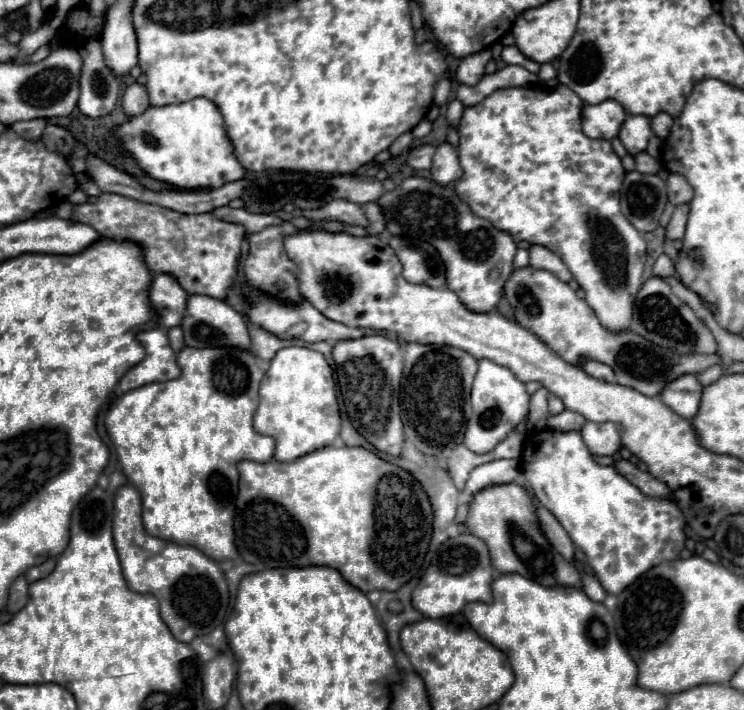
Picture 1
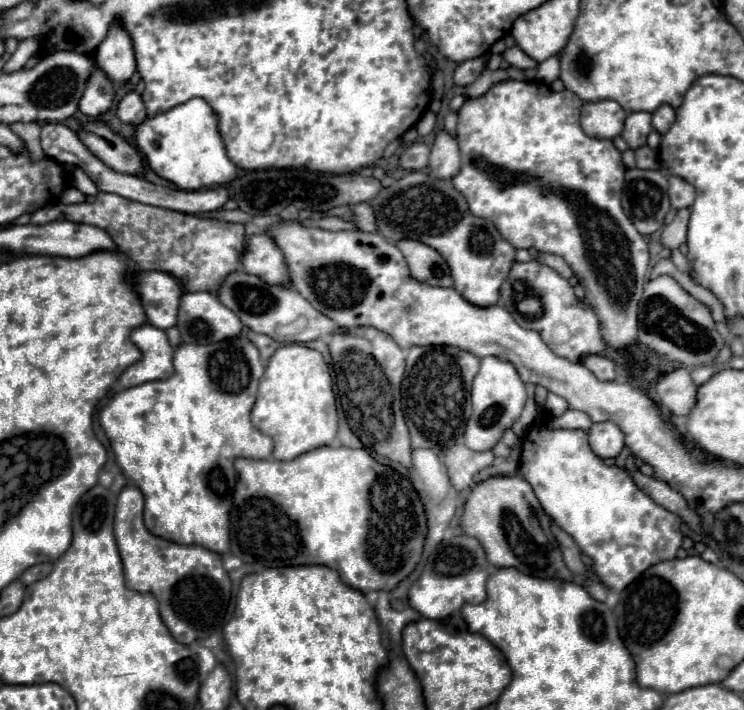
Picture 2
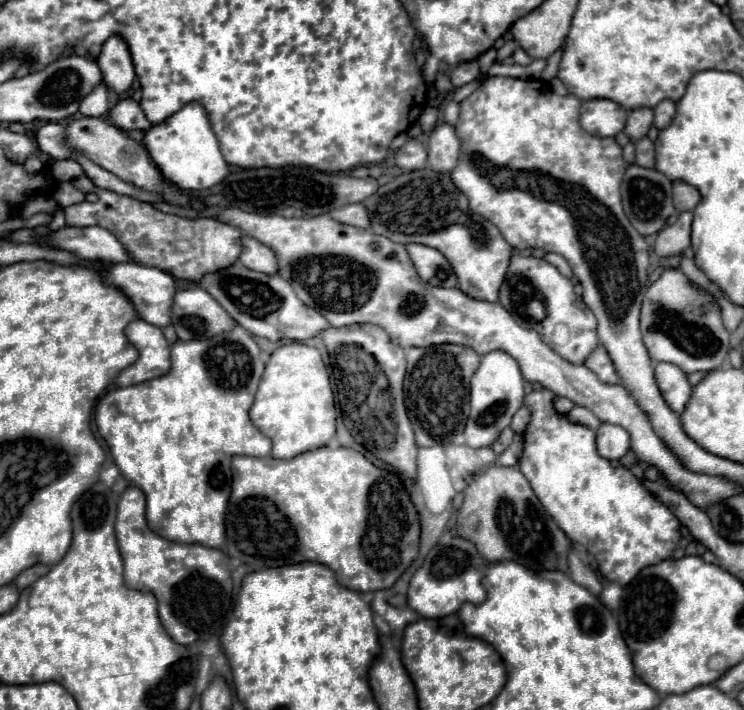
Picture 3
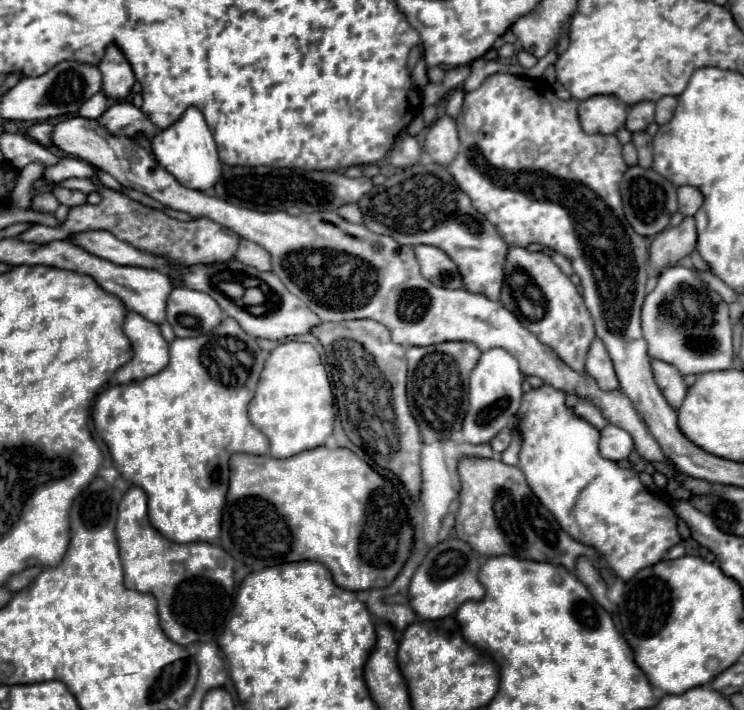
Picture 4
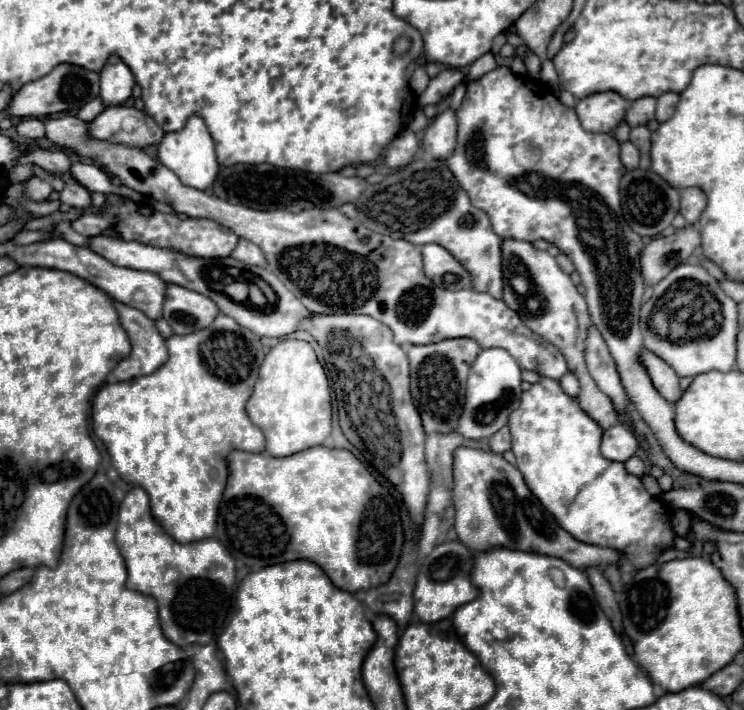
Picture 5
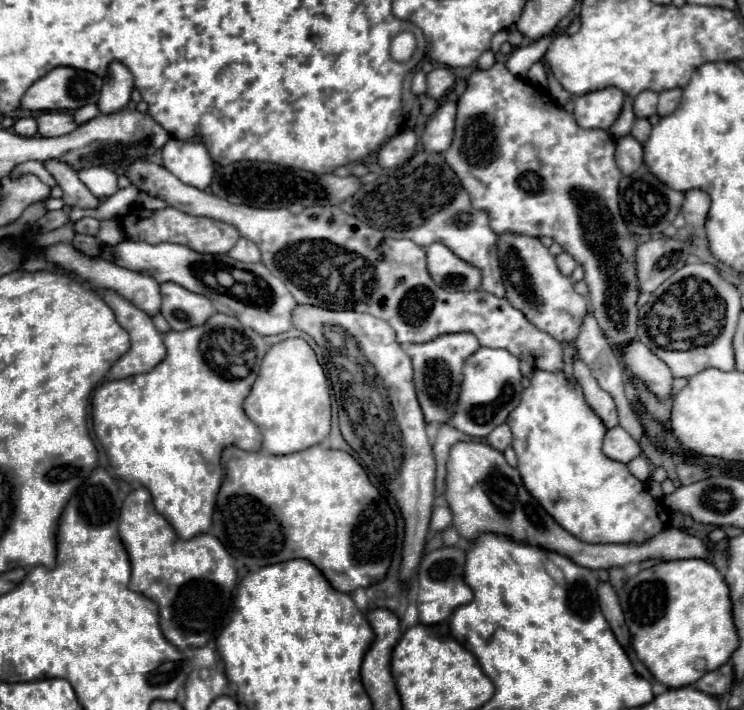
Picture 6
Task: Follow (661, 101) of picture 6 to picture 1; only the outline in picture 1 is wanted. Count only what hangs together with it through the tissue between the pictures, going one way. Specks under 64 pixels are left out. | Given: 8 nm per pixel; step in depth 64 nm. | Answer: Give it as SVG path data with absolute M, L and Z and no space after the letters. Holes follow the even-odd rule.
M660 112L660 114L656 114L656 116L650 120L650 124L652 124L654 134L656 134L660 140L666 140L668 134L670 134L670 128L672 128L672 124L674 124L674 118L668 116L666 112Z

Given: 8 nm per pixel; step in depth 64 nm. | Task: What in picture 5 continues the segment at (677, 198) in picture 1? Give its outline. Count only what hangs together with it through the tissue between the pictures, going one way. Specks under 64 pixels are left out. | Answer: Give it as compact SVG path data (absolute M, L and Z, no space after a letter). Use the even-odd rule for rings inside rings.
M700 188L680 190L680 214L686 218L688 224L696 224L704 208L706 208L706 196Z

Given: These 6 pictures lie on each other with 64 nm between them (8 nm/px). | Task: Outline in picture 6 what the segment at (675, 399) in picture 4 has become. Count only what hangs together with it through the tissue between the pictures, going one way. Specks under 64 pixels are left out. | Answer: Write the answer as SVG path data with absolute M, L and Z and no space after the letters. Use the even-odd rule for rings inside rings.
M634 340L628 344L620 360L630 376L636 376L640 382L648 384L650 392L662 400L670 400L674 382L672 370L656 354L652 354L650 348L646 348L640 340Z

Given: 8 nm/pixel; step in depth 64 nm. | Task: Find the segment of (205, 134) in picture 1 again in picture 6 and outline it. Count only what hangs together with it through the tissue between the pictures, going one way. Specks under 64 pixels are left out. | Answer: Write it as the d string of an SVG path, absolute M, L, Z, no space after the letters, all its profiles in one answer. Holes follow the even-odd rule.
M170 138L162 148L162 162L184 184L206 190L214 176L214 162L202 138Z

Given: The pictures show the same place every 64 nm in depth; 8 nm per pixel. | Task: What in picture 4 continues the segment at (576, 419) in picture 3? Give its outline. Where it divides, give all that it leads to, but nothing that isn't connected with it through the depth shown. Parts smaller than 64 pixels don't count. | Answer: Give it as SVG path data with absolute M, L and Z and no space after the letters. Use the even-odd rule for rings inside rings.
M580 400L580 402L574 406L574 414L580 416L582 420L586 420L588 424L596 426L598 430L604 428L604 424L608 424L608 422L602 418L602 414L598 412L598 408L592 406L592 404L586 404L586 400Z

